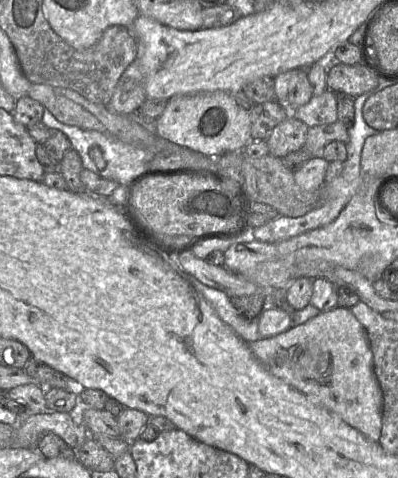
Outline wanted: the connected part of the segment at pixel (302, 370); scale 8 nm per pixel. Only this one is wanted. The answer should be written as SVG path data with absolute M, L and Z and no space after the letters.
M337 306L320 312L304 324L293 326L274 337L248 342L248 346L269 373L303 393L313 403L337 414L369 440L379 443L382 430L382 390L374 373L373 353L367 332L349 308Z

